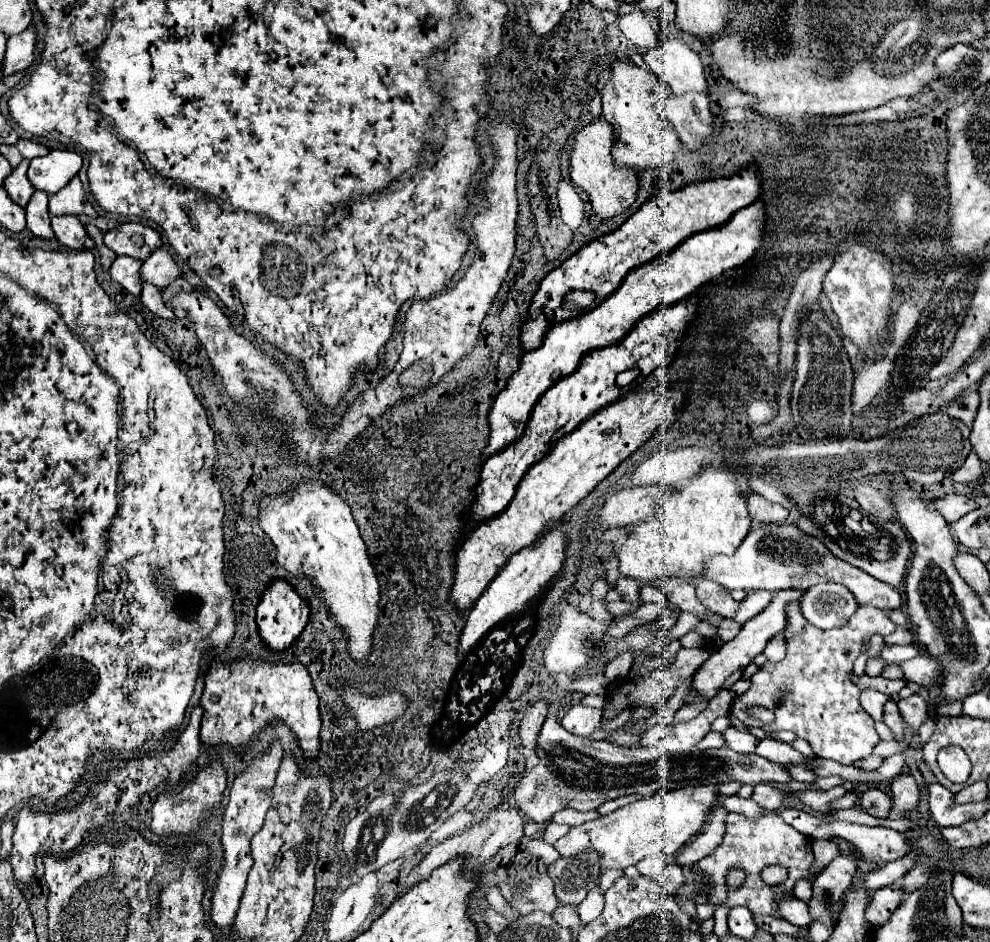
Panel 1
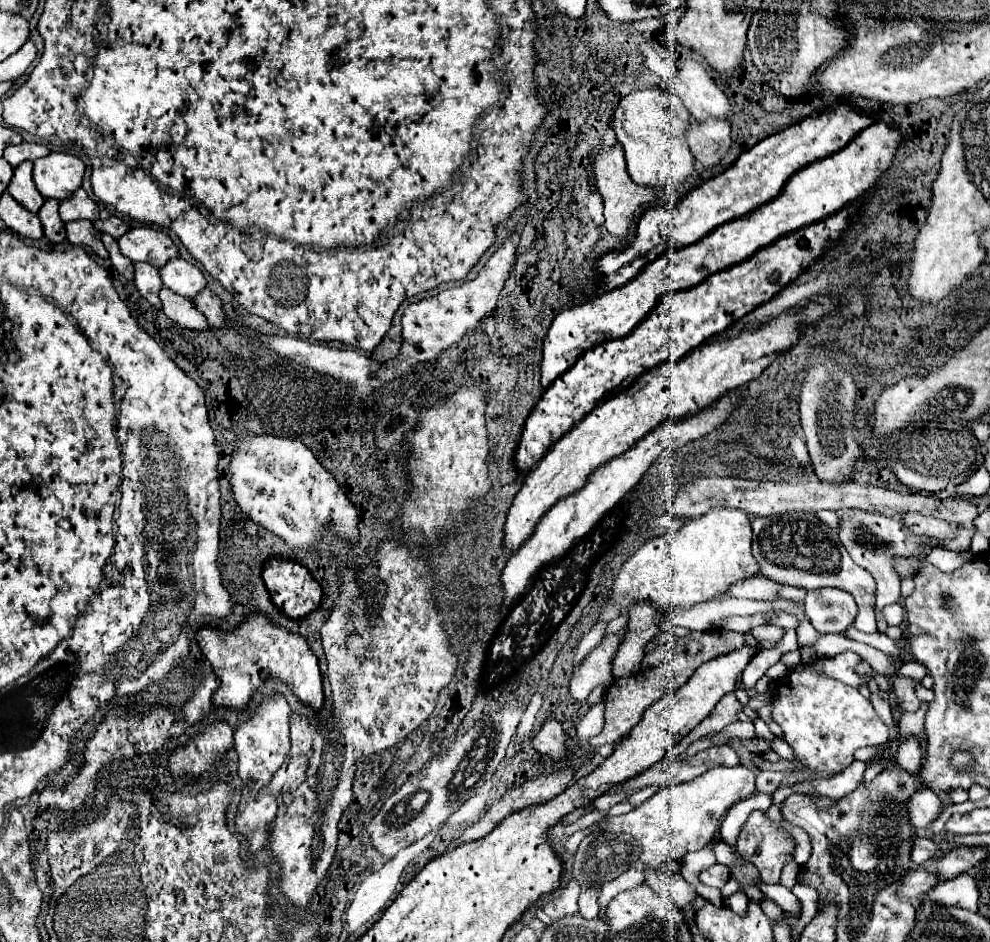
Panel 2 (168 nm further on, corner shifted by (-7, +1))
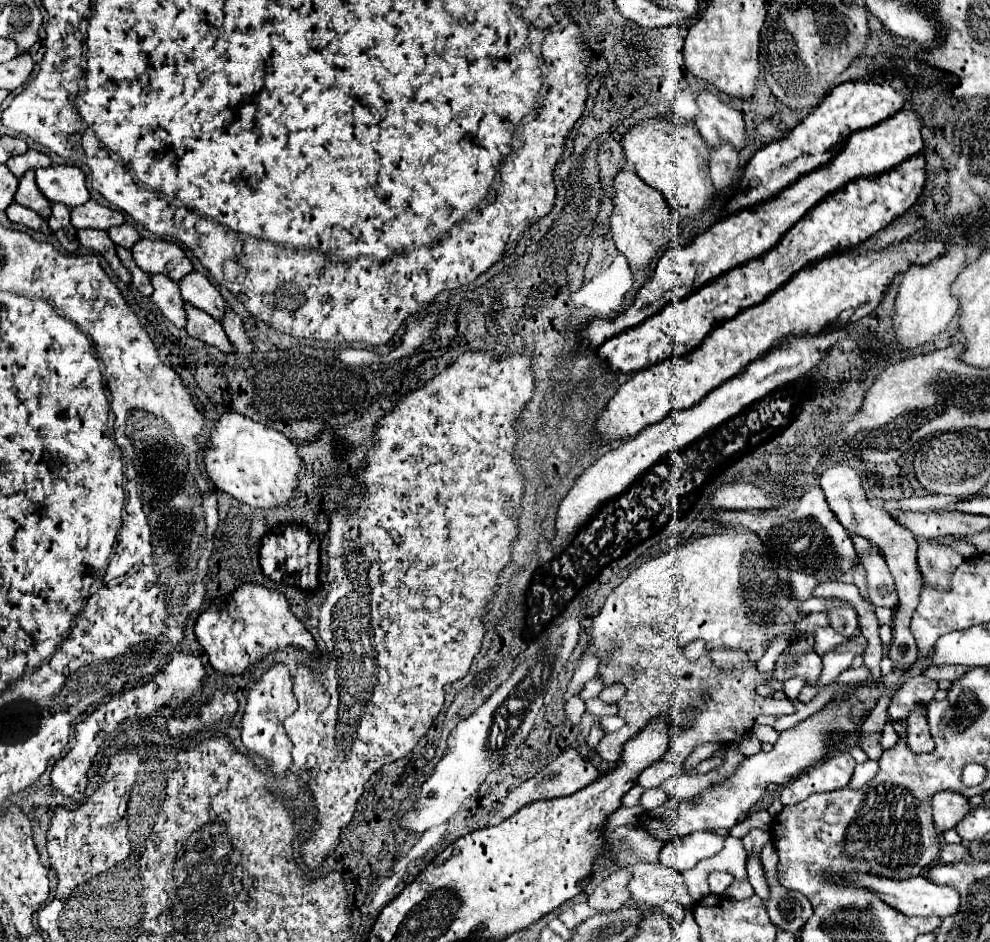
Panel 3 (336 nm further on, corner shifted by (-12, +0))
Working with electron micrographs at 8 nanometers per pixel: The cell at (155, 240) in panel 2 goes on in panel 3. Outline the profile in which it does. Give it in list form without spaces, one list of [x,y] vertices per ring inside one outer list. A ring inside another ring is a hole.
[[[141,238],[131,248],[131,254],[141,270],[149,274],[165,274],[175,282],[179,282],[185,274],[193,270],[193,264],[185,256],[185,252],[169,240]]]

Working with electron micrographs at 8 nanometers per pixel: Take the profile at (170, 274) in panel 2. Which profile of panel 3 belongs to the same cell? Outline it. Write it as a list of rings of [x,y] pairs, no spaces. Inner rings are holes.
[[[195,270],[189,272],[183,280],[179,280],[179,290],[185,302],[211,314],[213,318],[221,320],[221,316],[225,314],[225,300],[221,298],[219,290],[209,282],[209,278],[205,278],[203,274]]]

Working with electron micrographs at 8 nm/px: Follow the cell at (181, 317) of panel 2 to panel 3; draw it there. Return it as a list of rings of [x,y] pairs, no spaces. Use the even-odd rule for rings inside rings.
[[[185,304],[185,314],[187,314],[185,330],[187,330],[189,336],[199,338],[201,342],[213,344],[223,352],[233,352],[221,322],[217,322],[213,316],[207,316],[203,310],[197,310],[191,304]]]

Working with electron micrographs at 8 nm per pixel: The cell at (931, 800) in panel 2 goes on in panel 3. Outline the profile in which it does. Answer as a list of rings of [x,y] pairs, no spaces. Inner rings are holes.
[[[937,792],[933,796],[933,822],[937,832],[955,828],[955,824],[969,812],[969,800],[957,792]]]

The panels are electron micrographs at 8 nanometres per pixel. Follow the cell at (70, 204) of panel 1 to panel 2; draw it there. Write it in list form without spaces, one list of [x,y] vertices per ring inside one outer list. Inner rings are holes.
[[[80,187],[70,199],[60,203],[60,217],[64,223],[68,221],[78,221],[78,219],[90,219],[96,221],[98,205],[86,195],[86,191]]]

